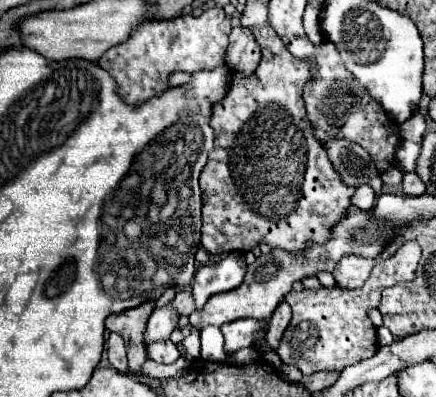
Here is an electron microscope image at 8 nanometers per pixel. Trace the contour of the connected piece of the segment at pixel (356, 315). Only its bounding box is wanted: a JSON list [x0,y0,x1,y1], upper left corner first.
[276,241,420,375]

